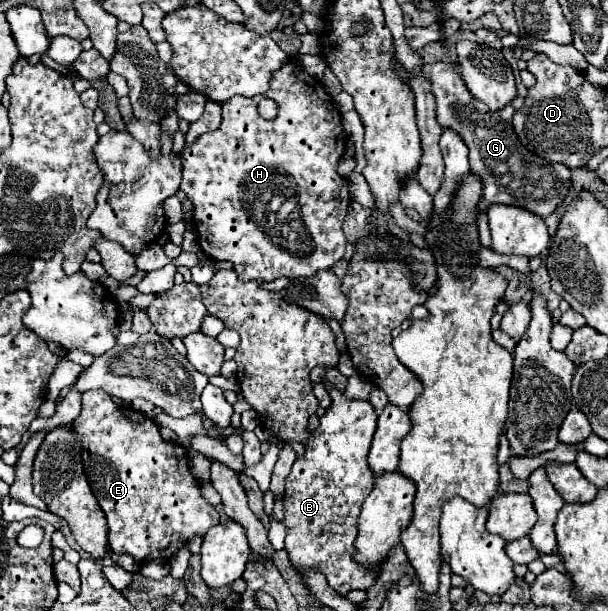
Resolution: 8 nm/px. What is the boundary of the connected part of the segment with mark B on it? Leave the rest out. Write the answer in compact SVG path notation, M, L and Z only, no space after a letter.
M325 380L331 406L319 418L319 428L305 444L305 454L295 460L285 488L285 548L291 562L301 570L321 570L337 594L367 590L375 584L377 572L369 572L353 560L357 519L365 496L373 490L373 472L367 466L371 438L377 426L375 408L367 400L349 400Z

